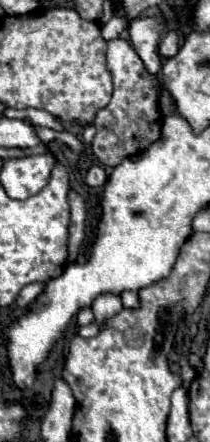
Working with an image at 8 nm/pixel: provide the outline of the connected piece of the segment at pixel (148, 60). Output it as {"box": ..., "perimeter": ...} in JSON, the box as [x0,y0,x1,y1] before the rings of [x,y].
{"box":[129,17,163,75],"perimeter":[[[143,17],[143,19],[135,19],[129,23],[129,35],[131,35],[133,47],[143,59],[147,71],[155,75],[161,69],[159,57],[155,53],[161,31],[163,31],[163,21],[159,17]]]}

